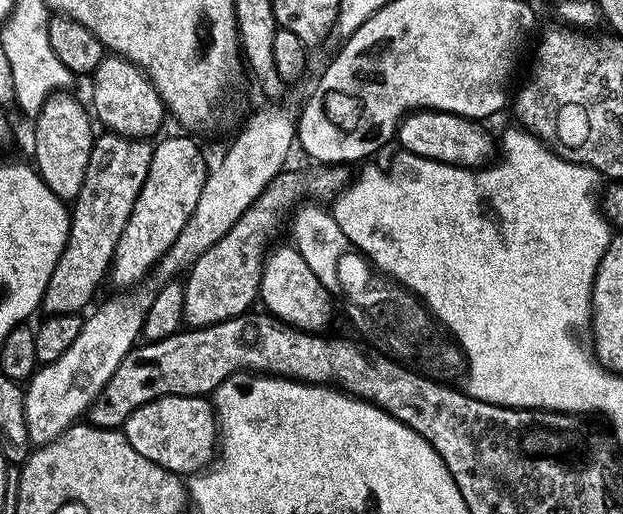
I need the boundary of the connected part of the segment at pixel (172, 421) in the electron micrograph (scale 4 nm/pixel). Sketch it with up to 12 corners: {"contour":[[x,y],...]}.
{"contour":[[198,395],[141,405],[123,436],[157,465],[191,473],[213,439]]}

